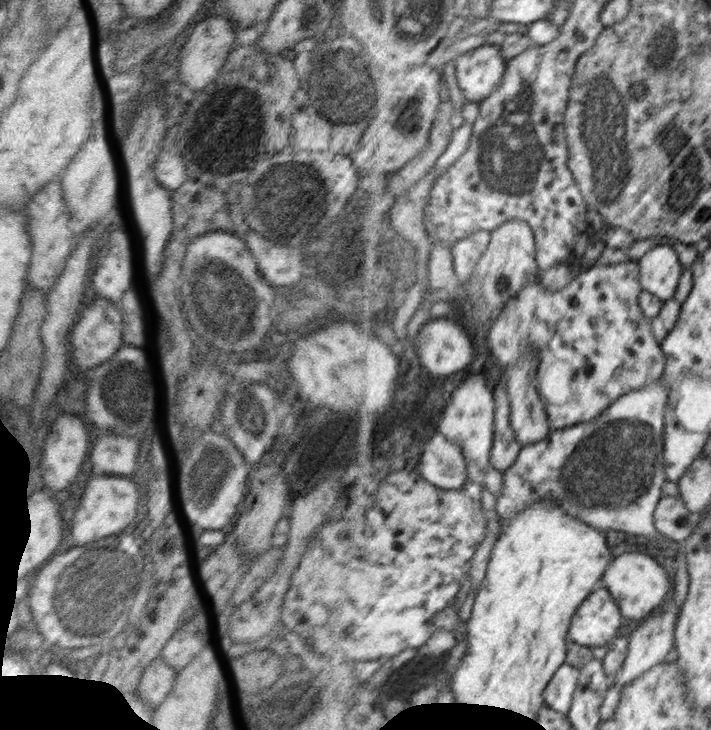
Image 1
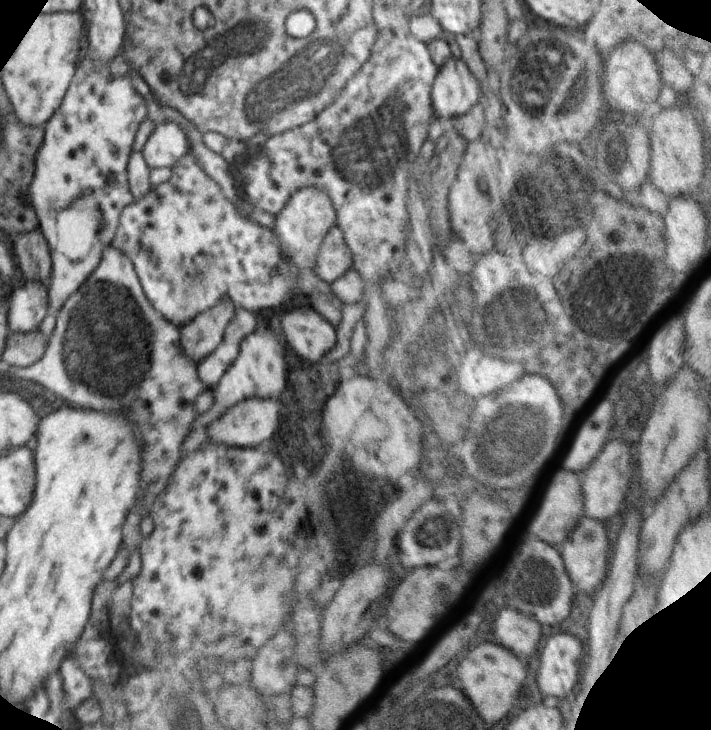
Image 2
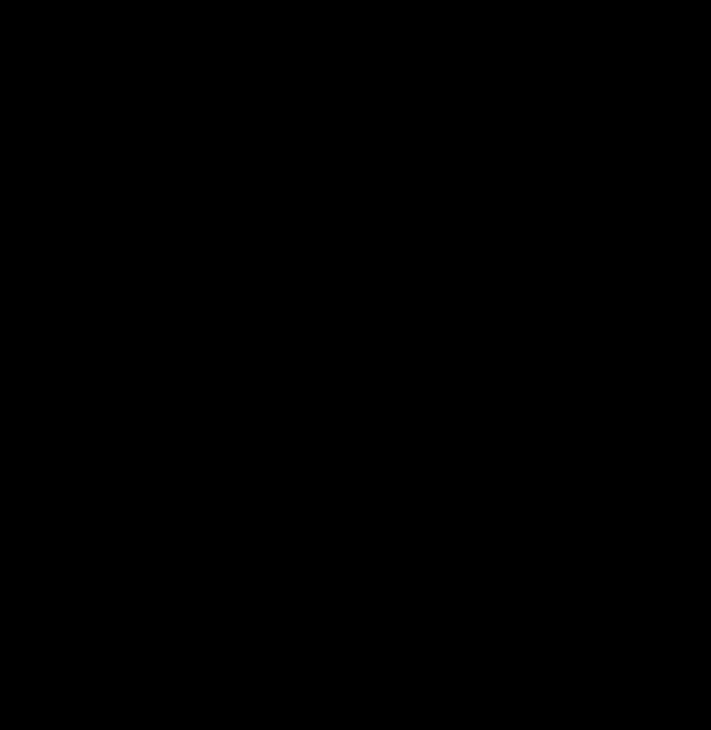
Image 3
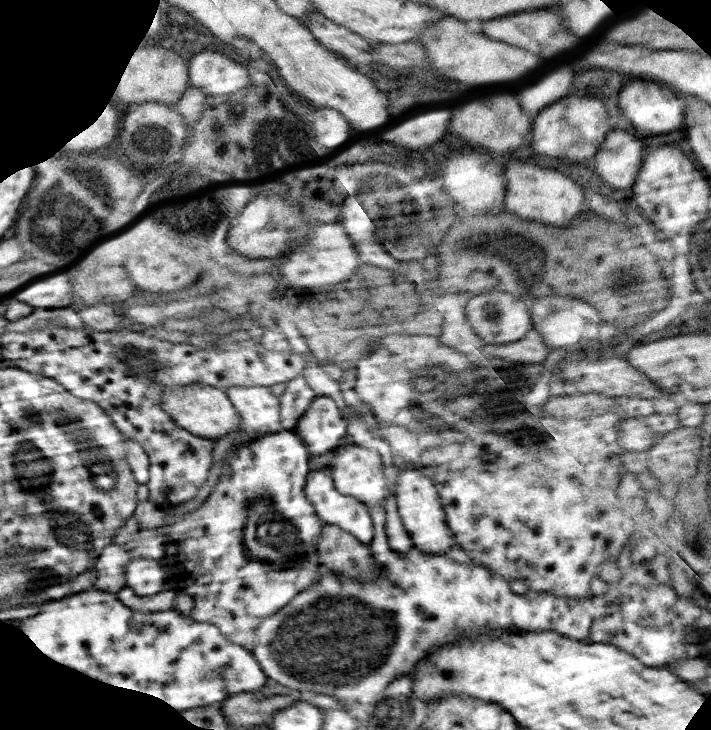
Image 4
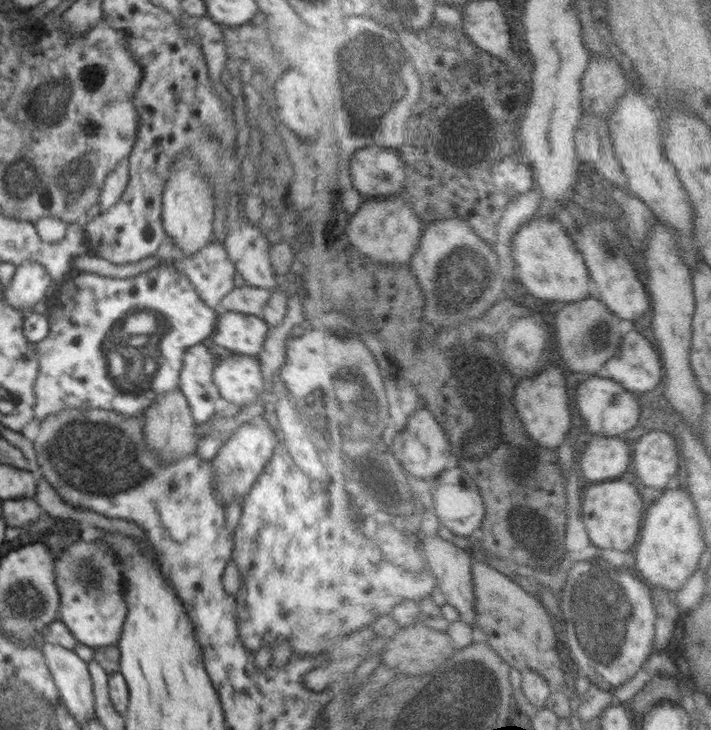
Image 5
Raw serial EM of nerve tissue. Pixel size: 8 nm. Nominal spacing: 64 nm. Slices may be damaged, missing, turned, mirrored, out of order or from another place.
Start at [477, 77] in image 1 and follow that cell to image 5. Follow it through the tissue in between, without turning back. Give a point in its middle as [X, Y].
[228, 1]

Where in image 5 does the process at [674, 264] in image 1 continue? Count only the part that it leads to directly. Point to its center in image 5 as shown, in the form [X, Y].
[32, 281]

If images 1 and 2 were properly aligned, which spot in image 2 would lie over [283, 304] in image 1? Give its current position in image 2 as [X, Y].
[458, 414]

